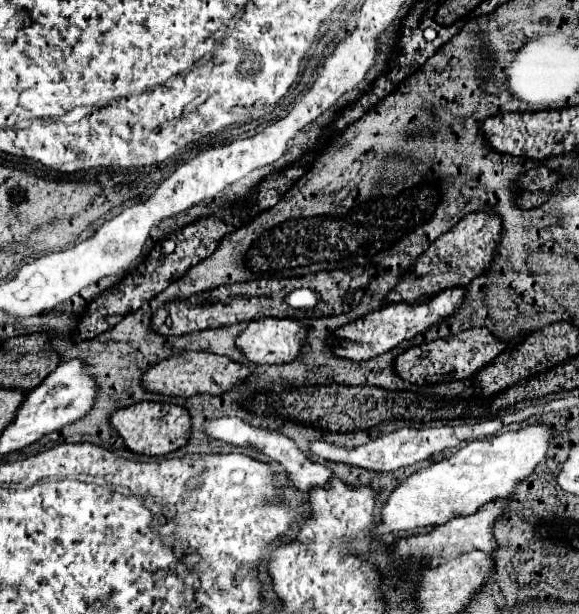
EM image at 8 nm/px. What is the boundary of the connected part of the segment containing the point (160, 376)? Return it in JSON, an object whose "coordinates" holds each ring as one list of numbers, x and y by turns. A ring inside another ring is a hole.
{"coordinates":[[180,352,180,354,172,354,170,358,154,364,152,368,148,368,142,374,140,384,148,392,166,394,166,396,194,396,194,394,220,396,222,392,230,390,234,384,244,382,248,374,250,374,250,370,246,366,236,364,226,356,216,356,216,354,208,354,208,352]]}

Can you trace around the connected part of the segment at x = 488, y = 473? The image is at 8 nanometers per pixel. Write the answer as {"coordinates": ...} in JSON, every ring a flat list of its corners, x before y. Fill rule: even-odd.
{"coordinates":[[526,426,488,440,468,442,454,456,434,462,398,482,382,506,380,524,372,534,380,536,400,530,440,526,452,518,474,514,488,502,506,498,518,486,518,482,528,478,536,464,546,458,550,436,552,430,546,426]]}

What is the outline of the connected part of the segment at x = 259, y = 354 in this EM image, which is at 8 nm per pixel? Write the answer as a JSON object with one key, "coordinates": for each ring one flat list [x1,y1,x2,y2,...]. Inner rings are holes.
{"coordinates":[[260,318,236,338,236,348,254,364,286,364,300,354,306,326,290,318]]}

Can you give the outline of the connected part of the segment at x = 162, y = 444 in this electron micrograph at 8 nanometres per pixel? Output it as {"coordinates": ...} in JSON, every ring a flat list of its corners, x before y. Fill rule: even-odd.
{"coordinates":[[138,402,128,408,120,408,110,416,110,424,116,434,124,440,126,448,134,454,164,456,182,448,190,436,190,414,186,408,162,402]]}

